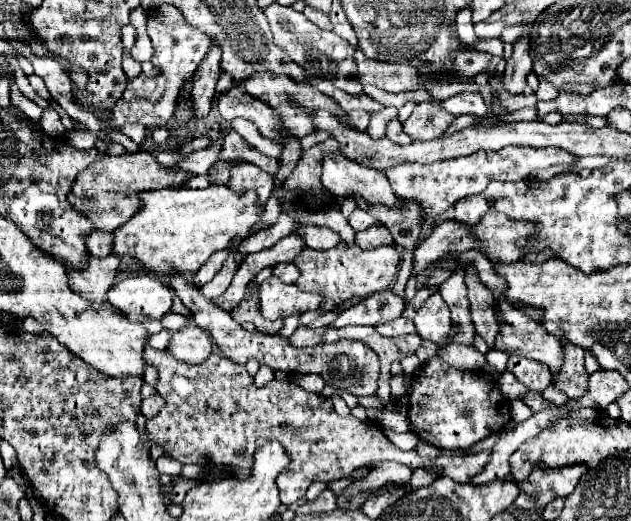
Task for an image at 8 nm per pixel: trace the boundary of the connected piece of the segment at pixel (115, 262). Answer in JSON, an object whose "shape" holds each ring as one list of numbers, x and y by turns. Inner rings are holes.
{"shape":[[114,254,106,256,106,258,92,256,86,270,78,272,78,270,68,268,70,286,82,298,88,298,90,302,104,304,104,302,108,302,106,294,108,294,110,286,116,284,116,278,120,274,118,266,120,266,120,258,116,258]]}

